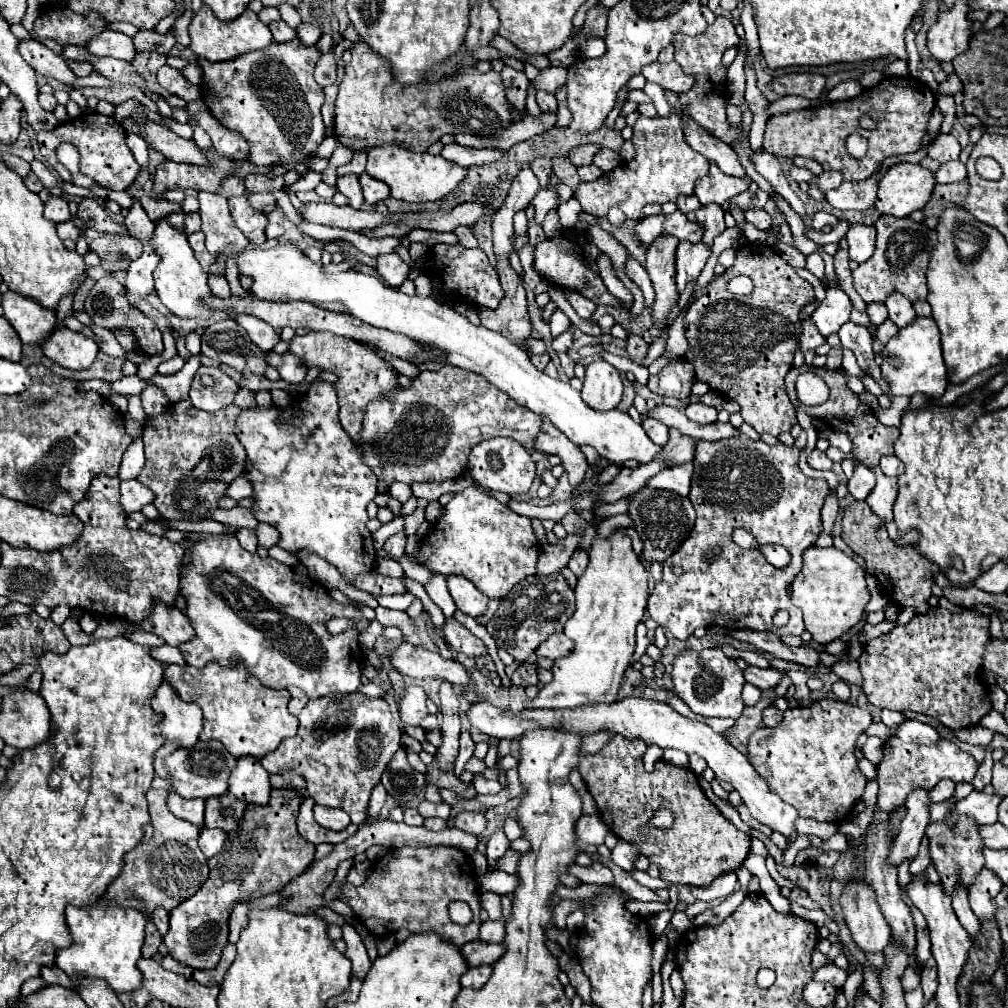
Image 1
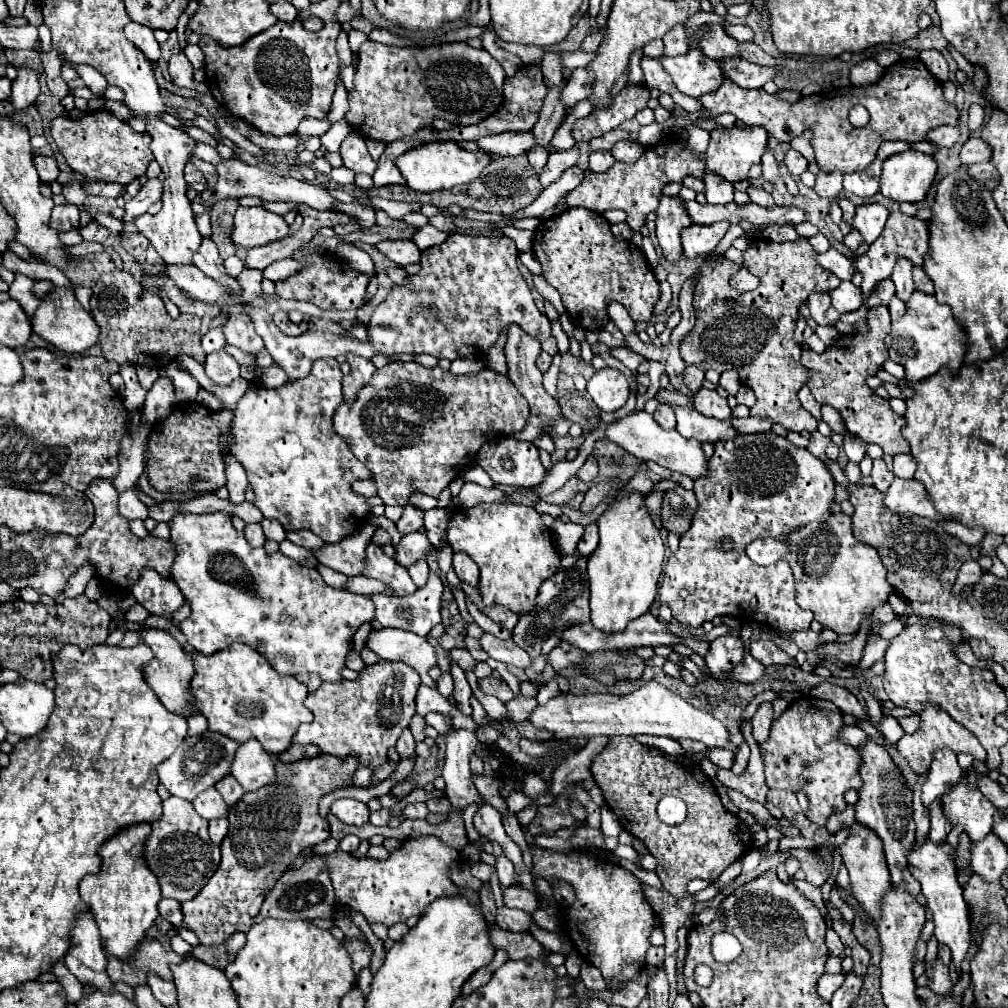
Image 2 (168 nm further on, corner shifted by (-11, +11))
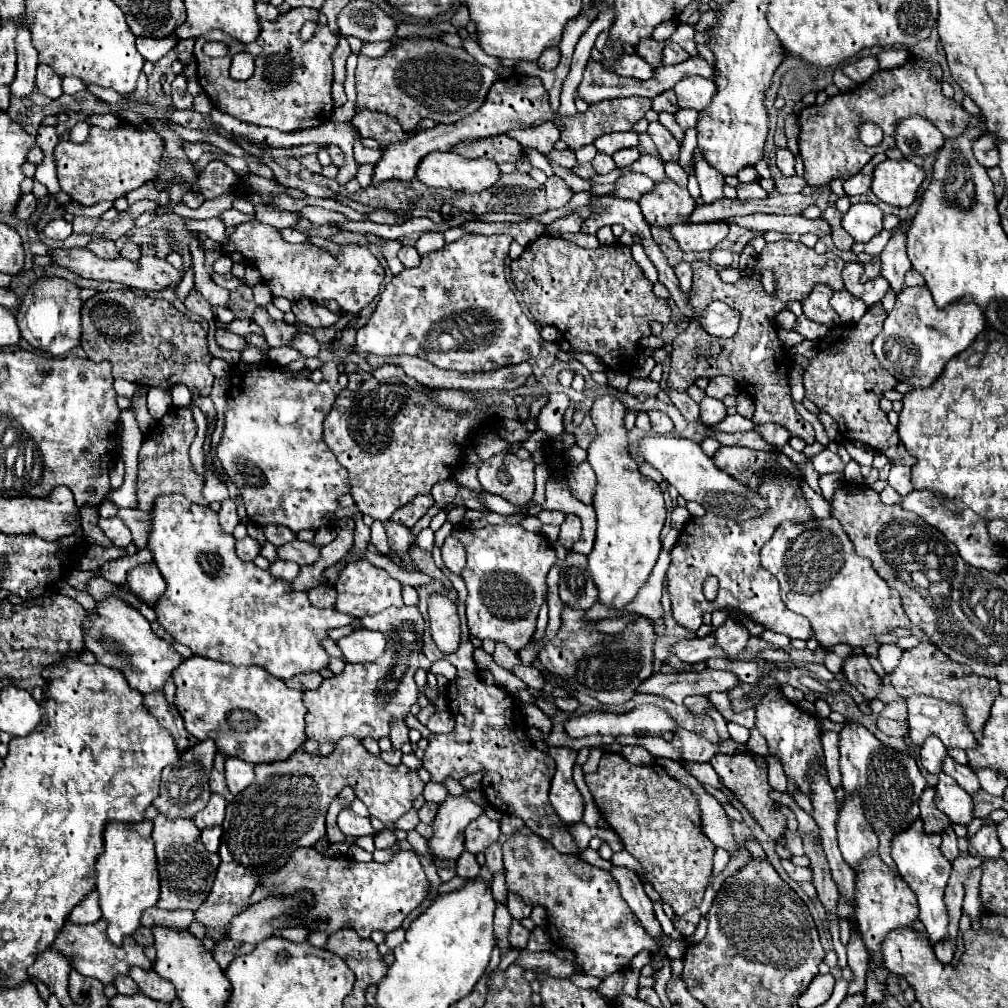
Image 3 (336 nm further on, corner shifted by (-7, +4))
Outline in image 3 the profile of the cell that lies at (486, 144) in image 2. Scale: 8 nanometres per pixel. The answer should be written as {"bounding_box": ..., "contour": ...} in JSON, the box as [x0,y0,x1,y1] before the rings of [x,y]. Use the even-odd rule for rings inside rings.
{"bounding_box":[546,150,576,168],"contour":[[[550,150],[546,158],[548,158],[550,162],[554,162],[554,164],[564,166],[564,168],[574,168],[574,166],[576,166],[576,160],[574,160],[574,152],[572,152],[572,150],[564,150],[564,152],[560,152],[560,150]]]}

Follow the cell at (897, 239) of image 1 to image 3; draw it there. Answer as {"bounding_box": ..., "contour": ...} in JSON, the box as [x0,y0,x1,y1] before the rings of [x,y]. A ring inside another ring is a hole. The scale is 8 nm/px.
{"bounding_box":[864,256,882,280],"contour":[[[874,256],[872,262],[864,264],[864,276],[872,280],[872,278],[878,278],[880,274],[882,274],[882,260],[880,260],[880,256]]]}

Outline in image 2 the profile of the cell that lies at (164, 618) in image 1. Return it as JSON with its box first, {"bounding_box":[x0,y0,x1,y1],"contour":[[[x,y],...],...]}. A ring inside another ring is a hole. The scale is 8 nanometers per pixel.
{"bounding_box":[132,569,184,619],"contour":[[[146,569],[146,573],[140,575],[140,581],[132,587],[132,593],[152,615],[164,615],[168,619],[178,607],[184,605],[184,597],[174,581],[170,577],[160,577],[152,569]]]}

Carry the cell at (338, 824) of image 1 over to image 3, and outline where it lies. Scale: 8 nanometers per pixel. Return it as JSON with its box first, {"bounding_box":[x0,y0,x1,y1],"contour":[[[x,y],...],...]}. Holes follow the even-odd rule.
{"bounding_box":[338,808,374,836],"contour":[[[344,808],[338,814],[338,828],[346,834],[346,836],[370,836],[374,834],[374,828],[370,826],[370,818],[362,818],[358,814],[354,814],[350,808]]]}

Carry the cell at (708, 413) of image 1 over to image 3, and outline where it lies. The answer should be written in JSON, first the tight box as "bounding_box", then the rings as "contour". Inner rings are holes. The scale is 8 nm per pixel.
{"bounding_box":[700,396,726,426],"contour":[[[704,396],[702,402],[700,402],[700,420],[704,426],[714,426],[714,424],[720,424],[722,420],[726,418],[726,408],[720,400],[716,398],[710,398],[710,396]]]}

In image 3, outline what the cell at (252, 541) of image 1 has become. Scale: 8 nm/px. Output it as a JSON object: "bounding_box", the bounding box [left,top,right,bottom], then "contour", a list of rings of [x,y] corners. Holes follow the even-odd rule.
{"bounding_box":[236,536,260,562],"contour":[[[246,536],[246,538],[238,540],[238,542],[236,542],[236,554],[238,554],[242,560],[252,562],[252,560],[260,554],[260,544],[258,544],[258,540],[252,538],[252,536]]]}

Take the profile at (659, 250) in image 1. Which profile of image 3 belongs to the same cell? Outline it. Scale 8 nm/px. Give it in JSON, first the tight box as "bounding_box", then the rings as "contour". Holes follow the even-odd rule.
{"bounding_box":[638,180,696,228],"contour":[[[664,180],[656,184],[652,192],[646,192],[638,202],[646,222],[660,228],[670,228],[672,224],[688,224],[690,214],[694,212],[696,204],[686,188],[672,184],[672,180]]]}

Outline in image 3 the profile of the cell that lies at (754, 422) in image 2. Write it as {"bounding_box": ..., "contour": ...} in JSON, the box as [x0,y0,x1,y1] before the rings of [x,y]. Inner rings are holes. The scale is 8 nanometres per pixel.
{"bounding_box":[754,424,790,446],"contour":[[[760,424],[754,428],[770,446],[784,446],[790,440],[790,432],[786,432],[786,428],[778,426],[778,424]]]}

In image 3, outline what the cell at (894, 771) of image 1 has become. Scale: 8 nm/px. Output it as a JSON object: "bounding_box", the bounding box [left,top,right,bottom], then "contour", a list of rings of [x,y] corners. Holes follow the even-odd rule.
{"bounding_box":[908,696,976,748],"contour":[[[912,696],[908,702],[910,740],[914,746],[922,746],[928,736],[938,736],[946,748],[976,748],[974,736],[964,728],[960,720],[960,708],[944,700],[928,696]]]}

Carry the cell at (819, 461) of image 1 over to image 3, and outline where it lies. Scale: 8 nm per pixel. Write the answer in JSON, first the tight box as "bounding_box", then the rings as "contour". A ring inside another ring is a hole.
{"bounding_box":[812,450,844,474],"contour":[[[822,450],[820,454],[816,454],[812,458],[812,464],[814,468],[820,472],[820,474],[828,474],[828,472],[842,472],[844,470],[844,464],[840,460],[840,456],[832,450]]]}

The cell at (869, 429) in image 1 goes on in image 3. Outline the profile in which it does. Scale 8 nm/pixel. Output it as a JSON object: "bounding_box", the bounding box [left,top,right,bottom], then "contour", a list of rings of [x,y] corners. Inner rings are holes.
{"bounding_box":[804,304,916,466],"contour":[[[874,304],[860,322],[832,328],[828,336],[816,344],[818,356],[812,358],[804,370],[806,398],[812,400],[820,412],[828,412],[834,418],[842,438],[868,444],[876,452],[880,450],[892,464],[914,466],[916,460],[900,442],[896,428],[886,418],[886,412],[878,406],[882,392],[896,386],[896,378],[878,364],[878,358],[872,352],[872,340],[880,332],[884,320],[886,312],[882,304]]]}

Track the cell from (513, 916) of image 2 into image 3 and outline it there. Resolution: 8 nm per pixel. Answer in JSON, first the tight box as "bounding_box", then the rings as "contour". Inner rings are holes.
{"bounding_box":[508,920,530,948],"contour":[[[512,920],[512,924],[510,924],[510,932],[508,932],[508,940],[510,940],[510,944],[512,944],[514,948],[522,948],[522,946],[526,946],[528,938],[530,938],[530,932],[528,932],[518,920]]]}

